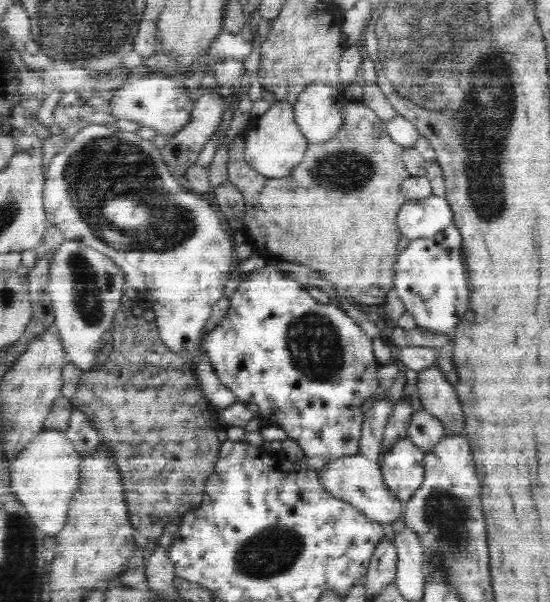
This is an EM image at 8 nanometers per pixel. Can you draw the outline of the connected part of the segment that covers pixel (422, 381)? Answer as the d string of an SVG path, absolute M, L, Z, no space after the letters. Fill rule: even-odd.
M438 364L418 371L414 388L423 410L436 417L449 434L465 433L463 406L455 394L455 384L446 378Z

